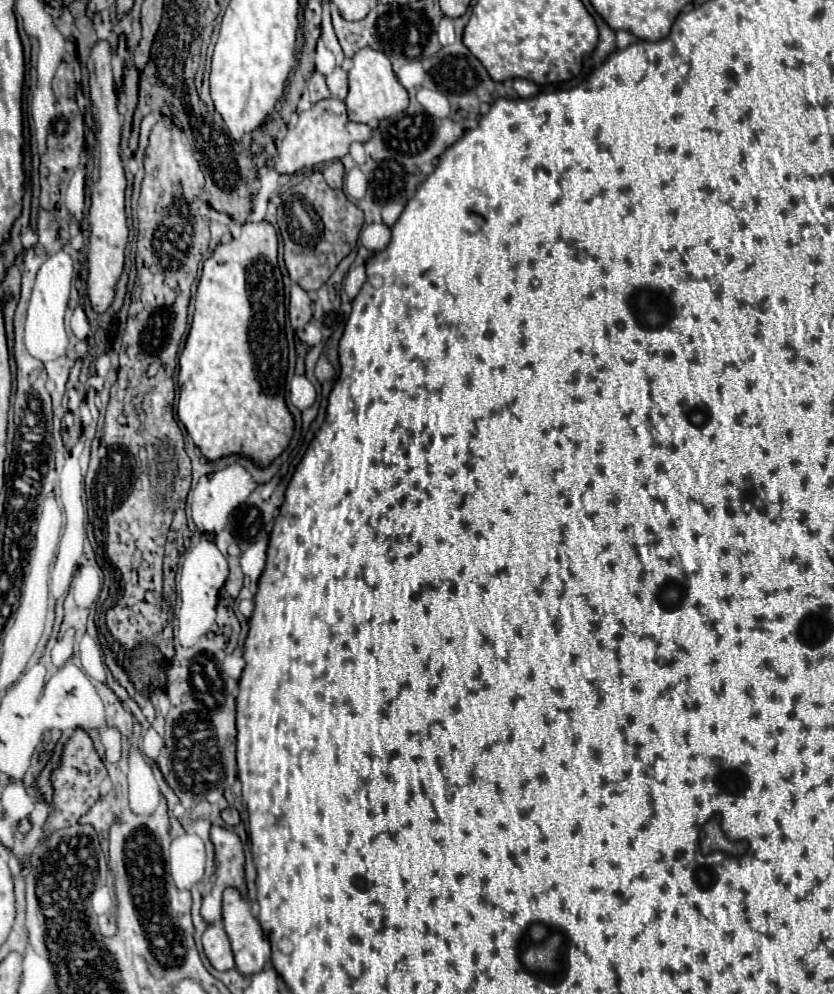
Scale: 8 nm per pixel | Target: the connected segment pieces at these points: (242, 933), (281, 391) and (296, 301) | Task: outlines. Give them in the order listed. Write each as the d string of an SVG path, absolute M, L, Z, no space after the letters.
M224 890L224 930L232 942L236 970L244 976L252 976L264 968L270 960L270 942L262 932L258 920L250 914L248 902L238 890Z
M248 222L242 226L240 238L232 240L230 244L220 244L214 254L204 262L202 276L198 282L198 292L196 292L196 310L194 310L194 320L186 338L186 346L180 354L180 374L178 374L178 386L180 386L180 400L178 400L178 420L186 426L188 436L194 440L194 444L200 448L200 452L206 456L206 460L214 462L226 456L246 456L250 458L256 466L268 468L274 458L278 458L284 448L288 446L292 434L294 434L294 416L290 414L284 394L286 394L286 370L288 370L288 344L286 344L286 334L284 334L284 286L282 286L282 274L278 268L276 260L276 248L278 248L278 236L272 224L268 222Z
M292 284L292 290L290 290L288 316L290 316L290 324L292 324L294 330L296 328L304 328L312 320L312 300L296 284Z

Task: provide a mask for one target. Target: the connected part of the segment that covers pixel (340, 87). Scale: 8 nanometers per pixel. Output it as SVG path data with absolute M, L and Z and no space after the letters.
M336 68L330 76L326 76L326 84L332 92L332 98L344 100L348 94L348 74L342 68Z

